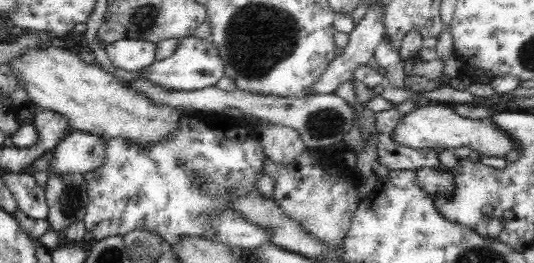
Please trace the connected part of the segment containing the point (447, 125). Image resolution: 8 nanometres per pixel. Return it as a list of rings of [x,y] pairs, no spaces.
[[[436,102],[419,104],[418,109],[411,109],[408,106],[392,131],[391,140],[415,150],[430,150],[430,148],[455,150],[460,147],[470,147],[474,151],[474,158],[483,156],[504,158],[514,150],[513,140],[505,132],[501,132],[493,122],[483,125],[479,120],[460,116],[449,104]]]

